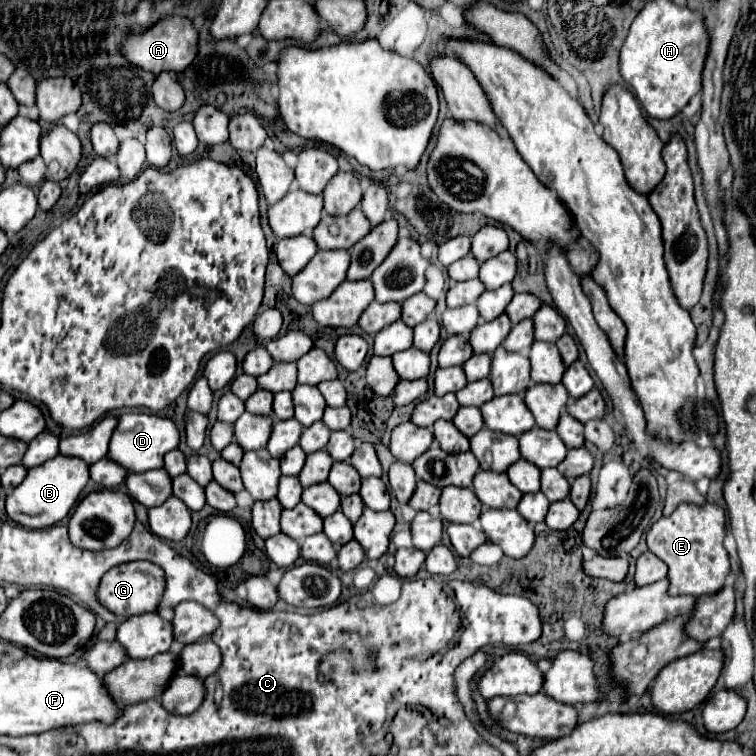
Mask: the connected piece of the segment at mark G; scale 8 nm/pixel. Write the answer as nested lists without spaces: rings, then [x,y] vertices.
[[[129,561],[129,563],[109,569],[103,575],[99,589],[97,589],[97,601],[113,615],[133,617],[133,615],[141,615],[147,611],[155,611],[161,599],[163,587],[165,587],[165,573],[157,565],[149,561]]]

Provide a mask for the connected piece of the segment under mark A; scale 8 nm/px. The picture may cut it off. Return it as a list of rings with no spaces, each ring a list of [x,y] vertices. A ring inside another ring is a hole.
[[[167,15],[143,33],[129,33],[123,37],[125,43],[121,43],[121,55],[135,67],[141,67],[145,71],[151,71],[153,75],[161,71],[183,71],[197,55],[197,31],[191,25],[189,19],[179,15]]]

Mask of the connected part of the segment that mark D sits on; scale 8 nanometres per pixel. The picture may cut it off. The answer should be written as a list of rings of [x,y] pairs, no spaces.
[[[125,413],[111,435],[107,457],[133,473],[163,467],[163,455],[179,445],[179,431],[171,419],[163,419],[149,413]]]

